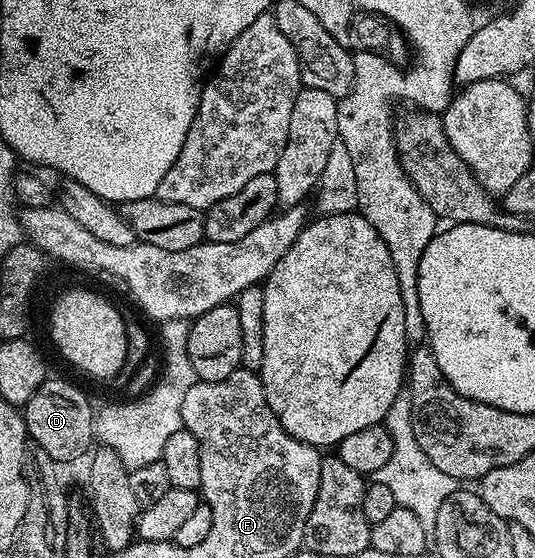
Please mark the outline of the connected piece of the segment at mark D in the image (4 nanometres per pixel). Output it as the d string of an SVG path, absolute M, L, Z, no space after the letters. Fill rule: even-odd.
M45 378L34 397L23 404L22 414L29 440L42 445L42 449L50 453L57 465L64 465L79 455L89 454L88 446L94 443L94 407L92 411L87 393L82 388L75 387L70 380Z

